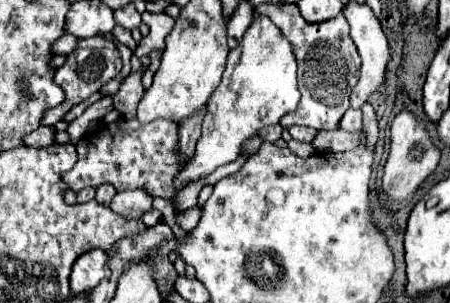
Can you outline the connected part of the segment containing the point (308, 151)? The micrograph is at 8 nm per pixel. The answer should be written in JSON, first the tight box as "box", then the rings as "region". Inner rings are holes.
{"box":[288,140,316,158],"region":[[[290,140],[290,142],[288,142],[288,148],[290,148],[296,156],[300,156],[300,158],[308,158],[308,156],[312,156],[312,154],[316,152],[310,144],[300,144],[300,142],[296,142],[296,140]]]}

